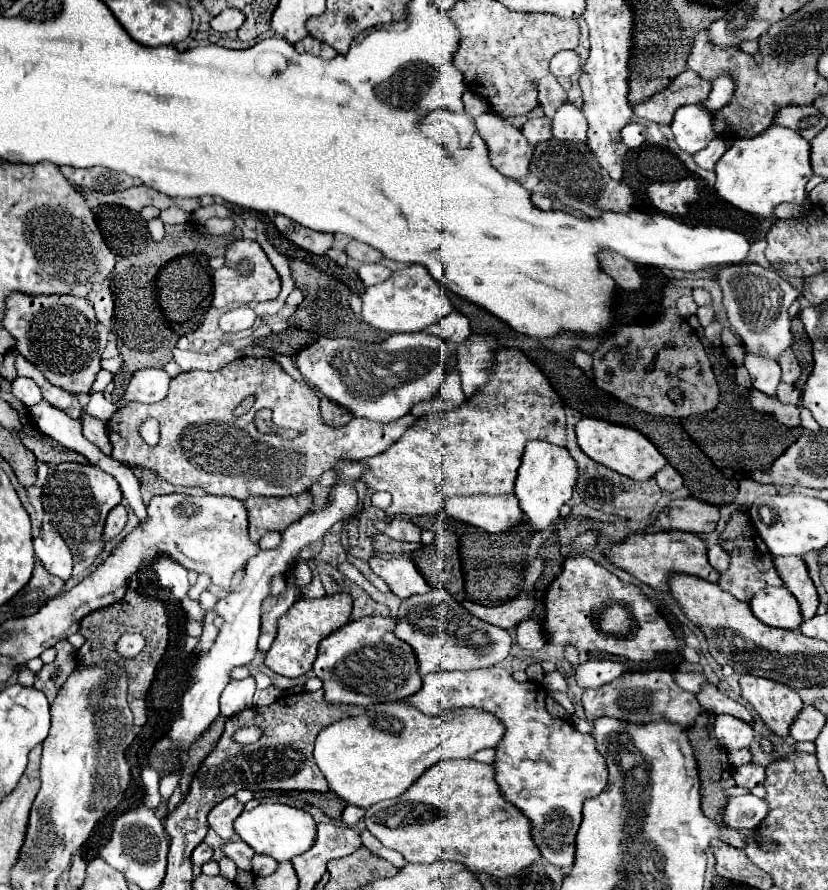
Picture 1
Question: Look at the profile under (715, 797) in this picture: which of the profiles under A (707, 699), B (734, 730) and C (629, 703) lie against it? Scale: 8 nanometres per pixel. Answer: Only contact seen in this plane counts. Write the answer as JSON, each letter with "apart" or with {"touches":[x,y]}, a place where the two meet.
{"A":{"touches":[709,712]},"B":{"touches":[716,738]},"C":{"touches":[696,718]}}

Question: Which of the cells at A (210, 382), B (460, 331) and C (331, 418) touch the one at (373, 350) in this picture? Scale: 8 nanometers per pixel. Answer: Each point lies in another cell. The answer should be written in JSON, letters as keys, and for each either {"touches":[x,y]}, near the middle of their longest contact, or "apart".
{"A":{"touches":[380,422]},"B":{"touches":[436,334]},"C":{"touches":[337,405]}}

